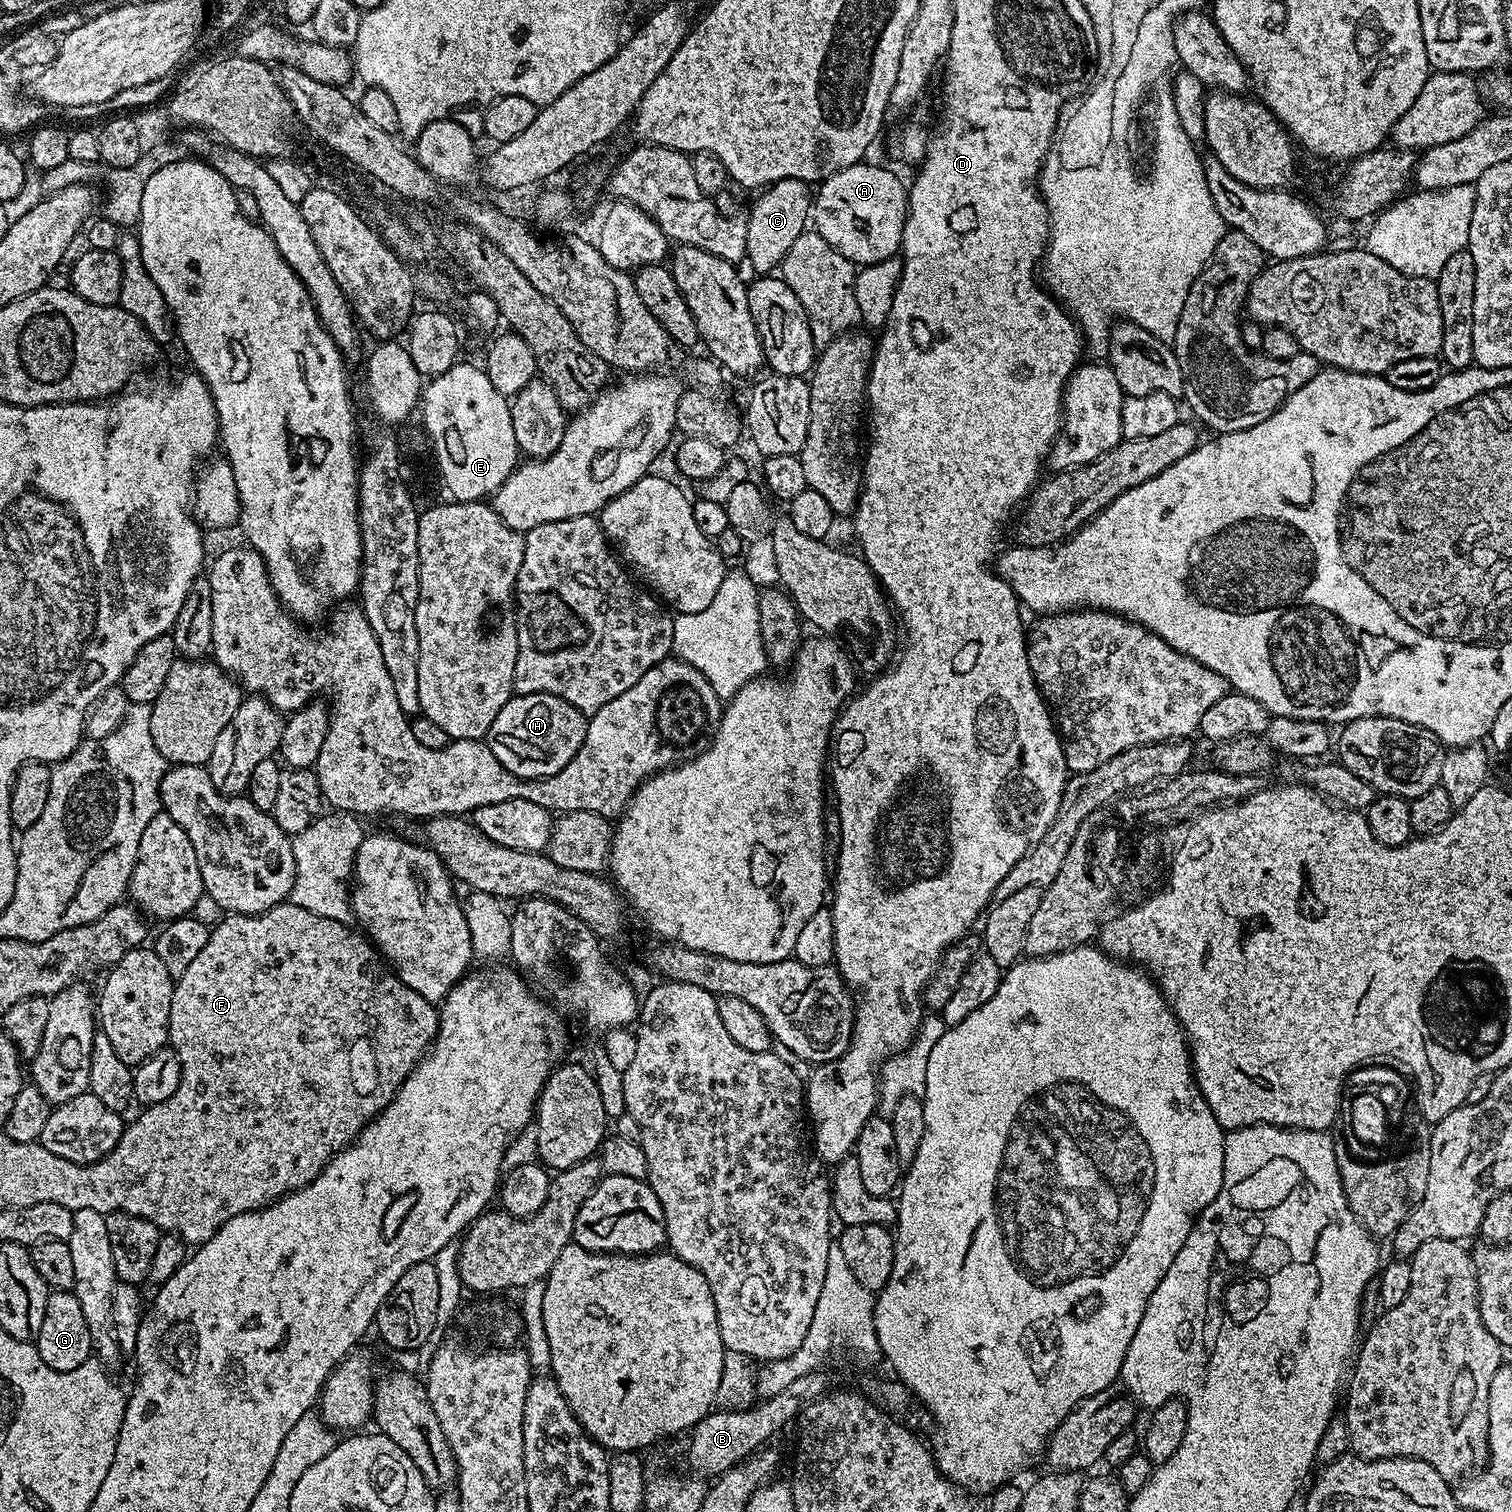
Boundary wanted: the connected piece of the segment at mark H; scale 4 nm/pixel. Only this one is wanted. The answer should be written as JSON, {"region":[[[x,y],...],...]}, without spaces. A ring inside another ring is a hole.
{"region":[[[535,692],[525,696],[514,694],[498,710],[490,733],[492,753],[504,763],[504,768],[521,778],[554,775],[566,762],[578,754],[588,733],[585,713],[561,696],[549,692]]]}

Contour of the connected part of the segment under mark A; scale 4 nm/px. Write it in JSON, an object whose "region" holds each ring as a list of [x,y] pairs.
{"region":[[[861,162],[835,172],[819,185],[814,196],[814,228],[822,238],[857,266],[882,262],[901,251],[904,224],[908,220],[908,188],[888,168]]]}

